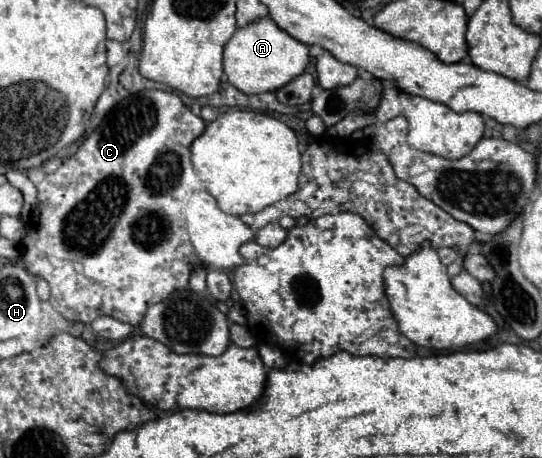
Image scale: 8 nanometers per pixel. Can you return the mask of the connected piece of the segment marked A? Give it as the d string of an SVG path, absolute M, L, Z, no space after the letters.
M270 17L240 27L224 47L224 73L226 79L246 95L276 91L290 83L294 77L306 71L310 63L308 45L300 43L284 29L280 29Z

